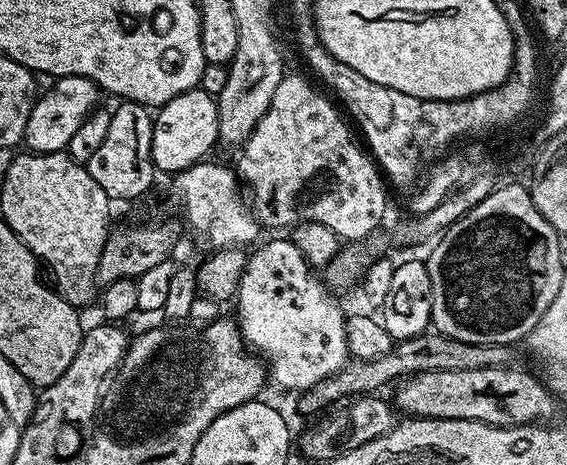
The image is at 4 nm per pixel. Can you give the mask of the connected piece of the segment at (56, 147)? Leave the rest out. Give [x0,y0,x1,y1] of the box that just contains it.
[23,76,101,154]

